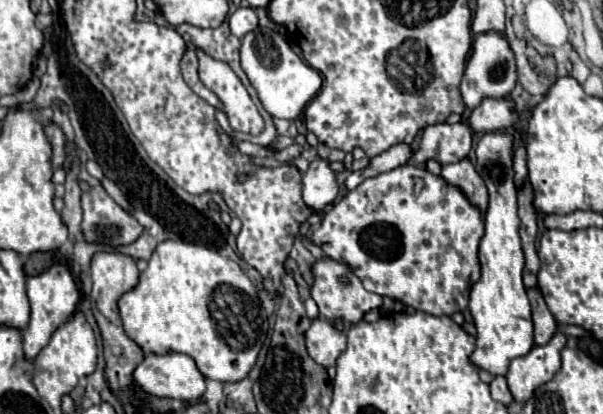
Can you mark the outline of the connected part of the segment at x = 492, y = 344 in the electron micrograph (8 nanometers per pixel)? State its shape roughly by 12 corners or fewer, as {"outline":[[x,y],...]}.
{"outline":[[486,132],[490,204],[468,310],[472,362],[506,376],[534,346],[514,136]]}

